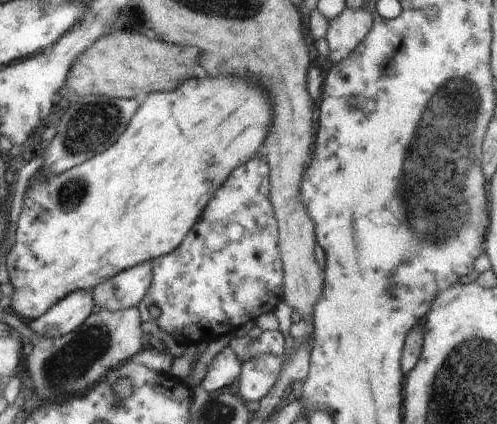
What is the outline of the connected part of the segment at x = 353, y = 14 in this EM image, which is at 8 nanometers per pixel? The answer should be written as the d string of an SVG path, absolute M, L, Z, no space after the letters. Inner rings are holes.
M364 6L346 7L338 16L329 20L325 39L329 46L329 59L340 62L360 44L373 25L371 12Z

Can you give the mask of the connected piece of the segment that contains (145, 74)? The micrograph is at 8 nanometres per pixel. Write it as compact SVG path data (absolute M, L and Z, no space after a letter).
M112 30L110 34L96 38L94 42L86 48L86 52L81 54L70 67L67 76L66 88L70 86L79 96L102 95L105 97L116 97L119 99L135 98L142 102L150 93L173 91L180 83L183 83L192 74L194 64L201 55L199 48L190 48L188 45L177 45L167 43L162 39L148 39L144 34L130 30Z

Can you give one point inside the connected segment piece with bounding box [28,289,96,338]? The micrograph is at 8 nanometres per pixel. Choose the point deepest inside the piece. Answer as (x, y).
(69, 313)

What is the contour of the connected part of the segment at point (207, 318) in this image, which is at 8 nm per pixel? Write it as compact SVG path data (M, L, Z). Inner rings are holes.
M257 152L257 154L254 155L253 158L246 164L234 169L230 173L229 178L222 183L222 186L217 188L213 199L206 205L206 212L203 211L203 216L200 217L198 222L186 233L185 239L182 240L182 244L180 244L176 250L150 261L153 272L152 284L150 284L148 292L144 294L142 300L140 300L137 304L141 322L146 322L148 320L156 322L159 328L161 328L164 332L171 334L178 344L186 346L187 344L207 344L218 338L218 336L220 336L220 334L224 331L237 330L240 326L242 326L242 324L246 324L246 322L250 322L250 320L256 321L260 318L260 316L266 316L270 313L274 313L277 304L283 300L284 275L281 254L278 248L279 230L269 195L269 172L270 167L267 163L267 158L260 152Z

